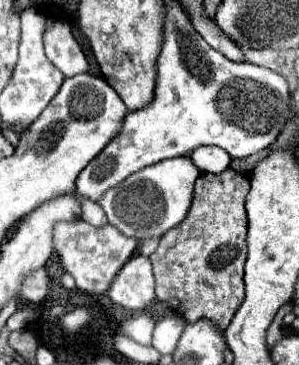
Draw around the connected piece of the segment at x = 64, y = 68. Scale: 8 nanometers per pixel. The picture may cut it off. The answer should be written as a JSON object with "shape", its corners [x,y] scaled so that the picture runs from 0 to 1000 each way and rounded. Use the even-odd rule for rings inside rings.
{"shape":[[[187,55],[144,99],[154,156],[221,211],[288,200],[294,167],[244,99],[241,71],[221,55]]]}

